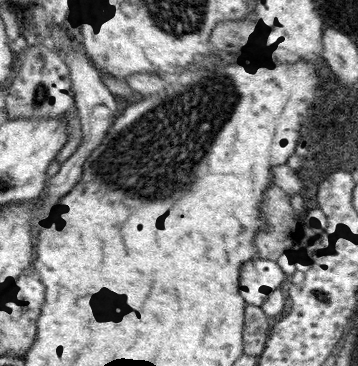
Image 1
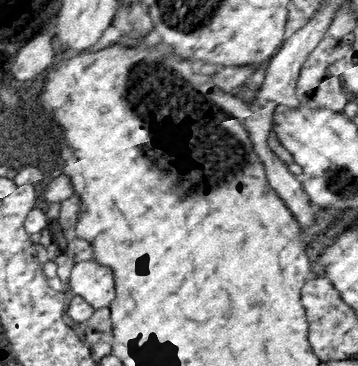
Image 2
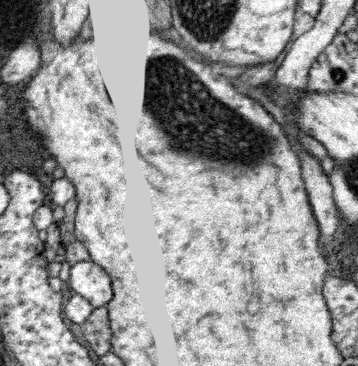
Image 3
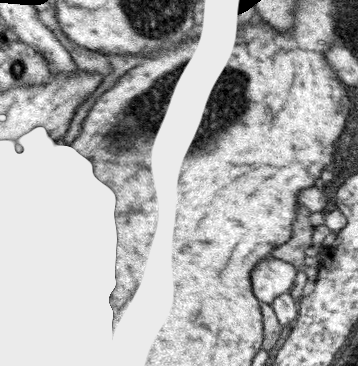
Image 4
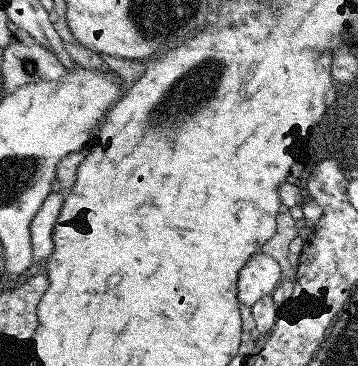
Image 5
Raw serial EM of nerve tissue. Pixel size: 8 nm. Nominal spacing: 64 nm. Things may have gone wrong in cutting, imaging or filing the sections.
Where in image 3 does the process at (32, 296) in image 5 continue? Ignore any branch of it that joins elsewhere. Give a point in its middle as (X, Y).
(355, 332)

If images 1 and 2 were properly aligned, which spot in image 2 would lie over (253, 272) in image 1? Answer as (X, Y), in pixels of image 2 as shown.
(99, 277)

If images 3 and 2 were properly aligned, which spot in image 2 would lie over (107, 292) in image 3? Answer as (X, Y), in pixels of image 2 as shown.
(111, 290)

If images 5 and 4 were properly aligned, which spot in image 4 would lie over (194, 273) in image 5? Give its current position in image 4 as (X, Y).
(204, 278)

